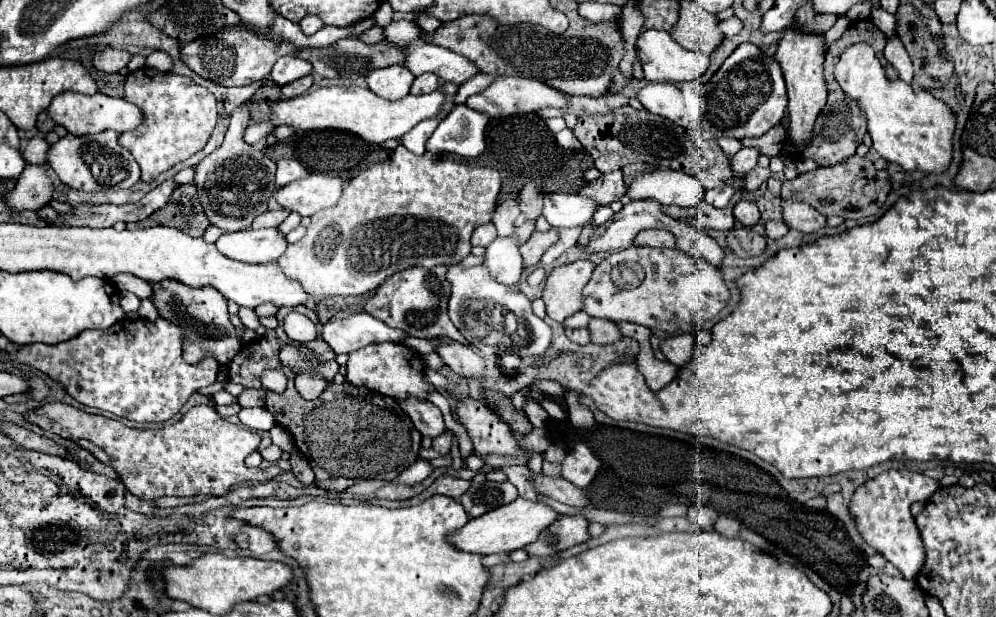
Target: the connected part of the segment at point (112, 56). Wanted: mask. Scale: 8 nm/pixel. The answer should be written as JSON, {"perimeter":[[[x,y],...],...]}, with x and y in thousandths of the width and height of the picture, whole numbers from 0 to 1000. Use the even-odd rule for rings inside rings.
{"perimeter":[[[111,79],[97,86],[97,112],[105,118],[117,118],[132,99],[132,86],[128,79]]]}

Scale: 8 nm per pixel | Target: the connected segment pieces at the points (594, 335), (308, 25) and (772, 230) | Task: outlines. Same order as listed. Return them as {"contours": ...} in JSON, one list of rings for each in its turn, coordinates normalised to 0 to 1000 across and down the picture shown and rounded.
{"contours":[[[[591,517],[589,533],[593,540],[593,556],[607,559],[607,556],[617,556],[619,549],[623,549],[623,536],[619,533],[619,527],[609,517]]],[[[308,24],[308,28],[304,28],[300,34],[300,44],[302,44],[302,50],[306,57],[314,57],[316,50],[320,50],[324,44],[324,34],[320,28],[316,28],[316,24]]],[[[770,358],[770,365],[768,365],[768,378],[772,387],[784,387],[790,381],[790,374],[792,374],[792,368],[786,358]]]]}

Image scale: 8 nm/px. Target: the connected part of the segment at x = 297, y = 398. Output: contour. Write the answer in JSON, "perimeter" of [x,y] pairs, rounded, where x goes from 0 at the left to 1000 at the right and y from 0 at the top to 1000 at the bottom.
{"perimeter":[[[286,601],[286,605],[290,608],[290,624],[286,637],[278,640],[268,634],[266,663],[272,666],[276,682],[294,705],[296,724],[304,734],[304,741],[310,747],[312,760],[316,763],[318,789],[328,796],[346,796],[354,783],[364,776],[393,780],[421,744],[423,702],[415,692],[413,679],[401,663],[401,653],[397,647],[387,643],[383,637],[368,634],[364,627],[356,627],[350,618],[346,618],[346,624],[328,624],[320,647],[306,650],[294,624],[294,605],[292,601]]]}

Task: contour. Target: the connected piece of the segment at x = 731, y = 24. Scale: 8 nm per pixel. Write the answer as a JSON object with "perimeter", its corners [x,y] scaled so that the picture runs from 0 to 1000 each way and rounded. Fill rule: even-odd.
{"perimeter":[[[732,28],[728,34],[722,34],[722,47],[724,47],[728,63],[734,63],[734,60],[738,60],[746,47],[746,37],[740,28]]]}

